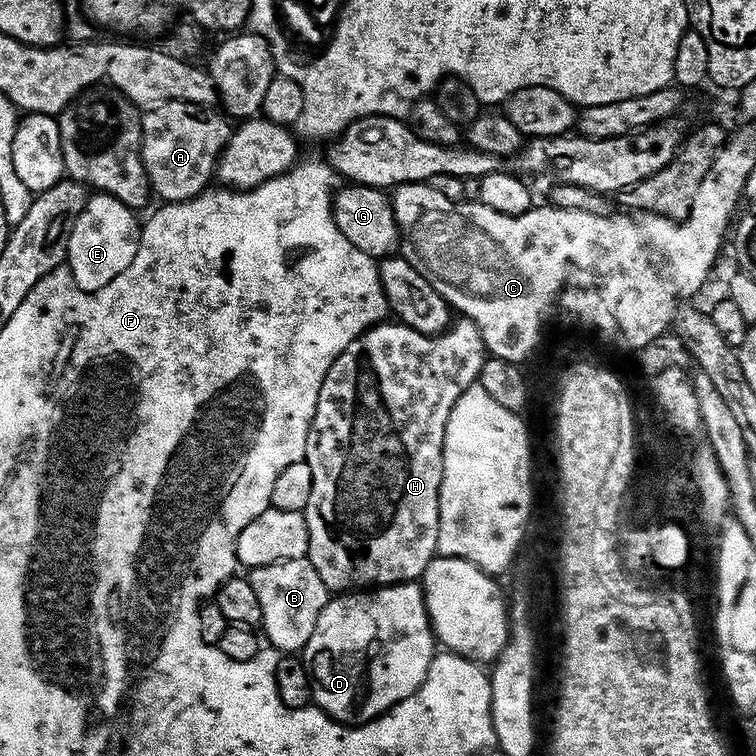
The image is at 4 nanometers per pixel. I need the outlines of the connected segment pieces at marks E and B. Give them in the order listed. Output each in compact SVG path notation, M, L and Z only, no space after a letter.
M96 194L89 199L70 234L66 266L72 272L76 287L87 293L97 292L110 286L118 274L130 270L130 262L134 262L138 254L142 231L141 221L136 221L136 216L137 213L118 198Z
M305 558L291 560L289 564L253 568L250 579L254 594L258 594L258 606L262 606L262 632L266 640L268 635L268 640L272 643L269 645L281 654L303 653L314 634L314 626L318 626L318 618L322 618L322 610L326 610L330 599L329 588L322 582L322 578L318 578L311 562Z

